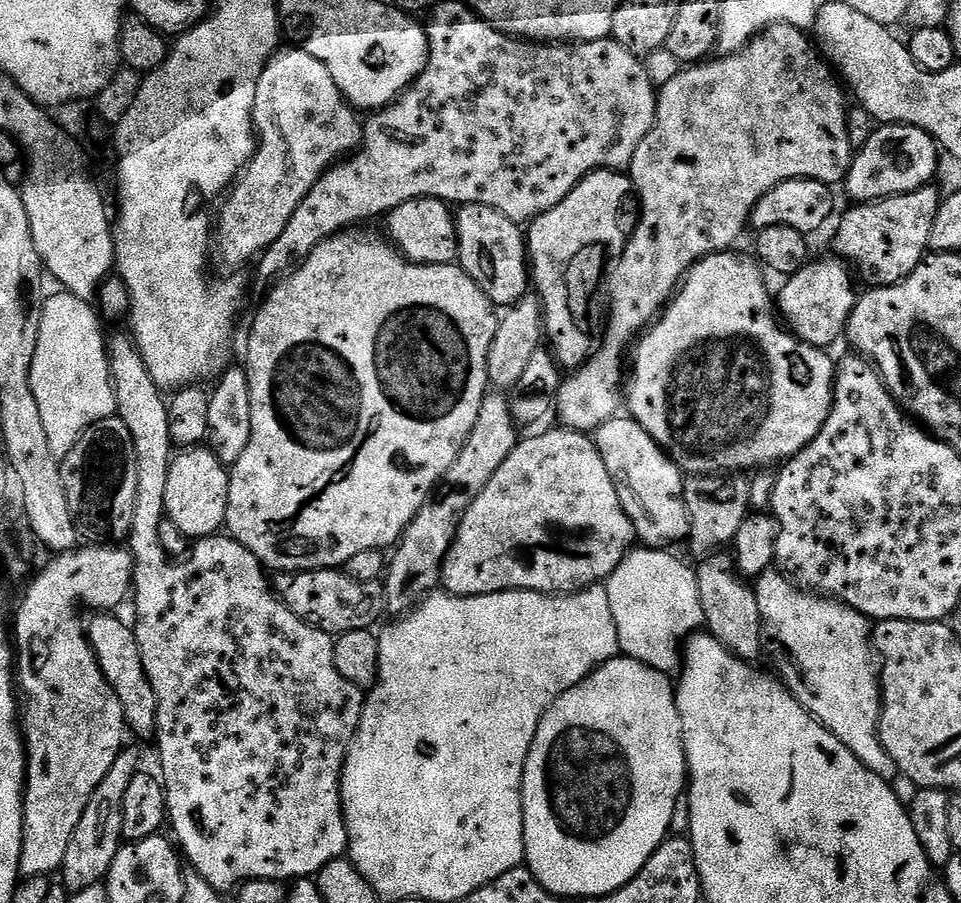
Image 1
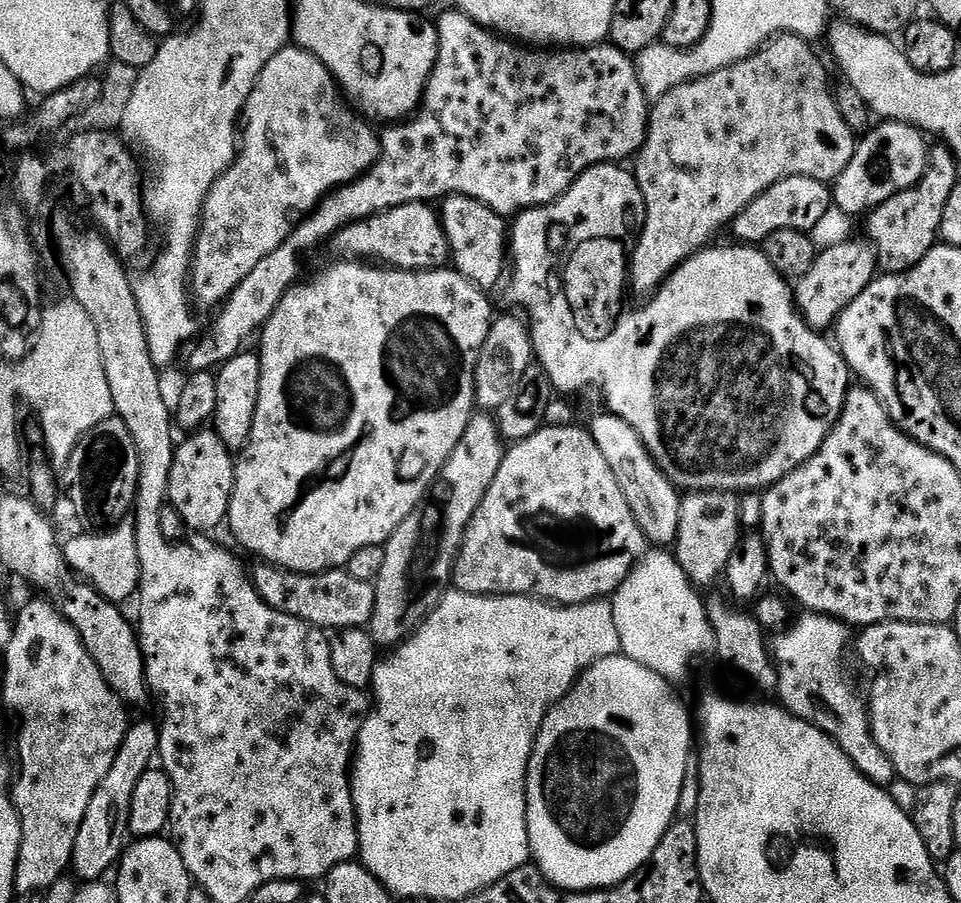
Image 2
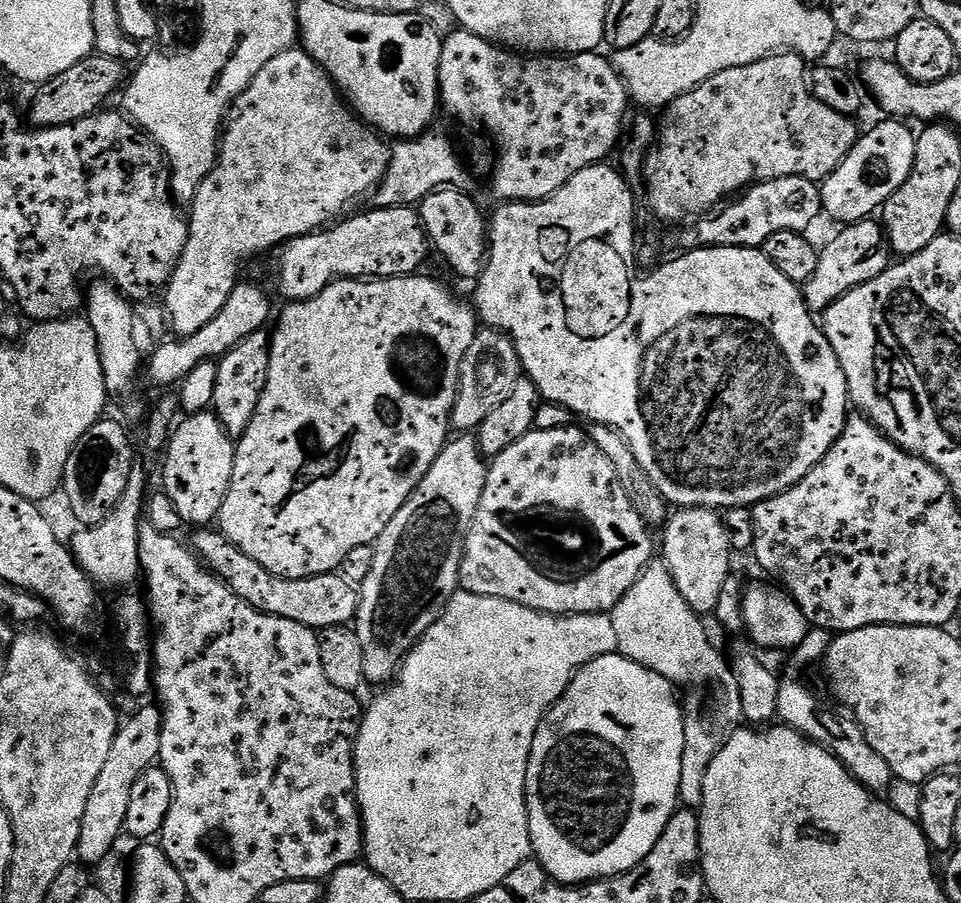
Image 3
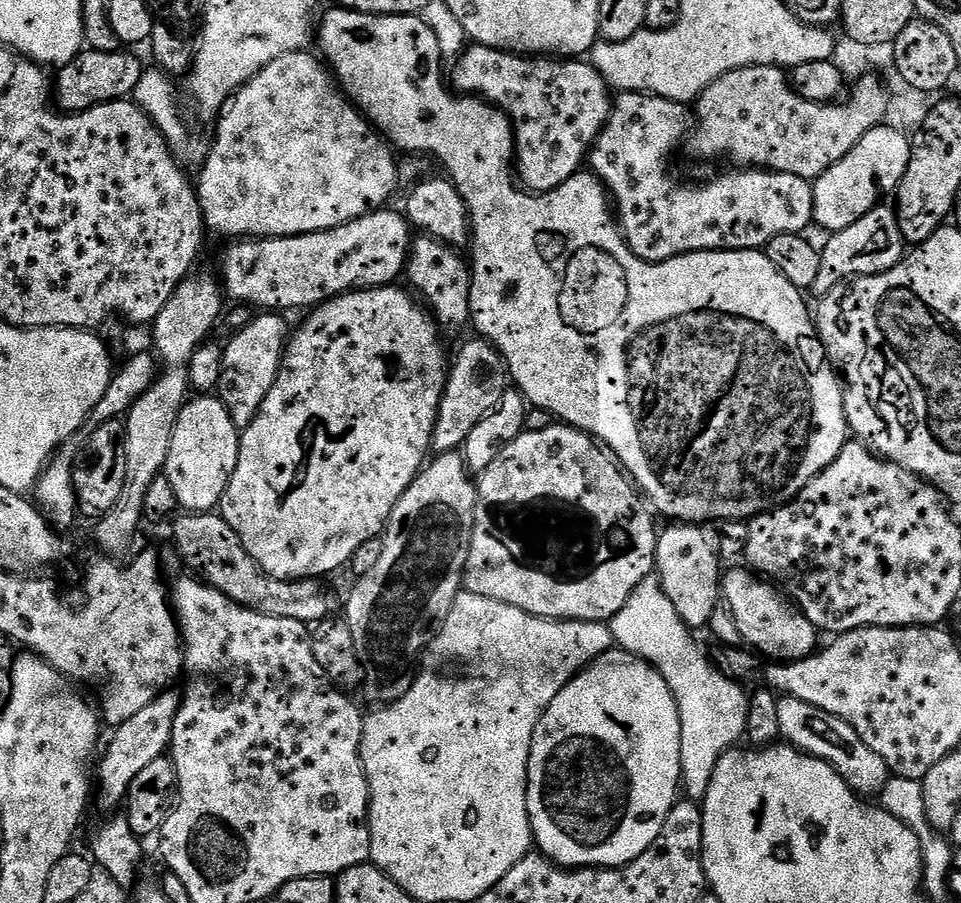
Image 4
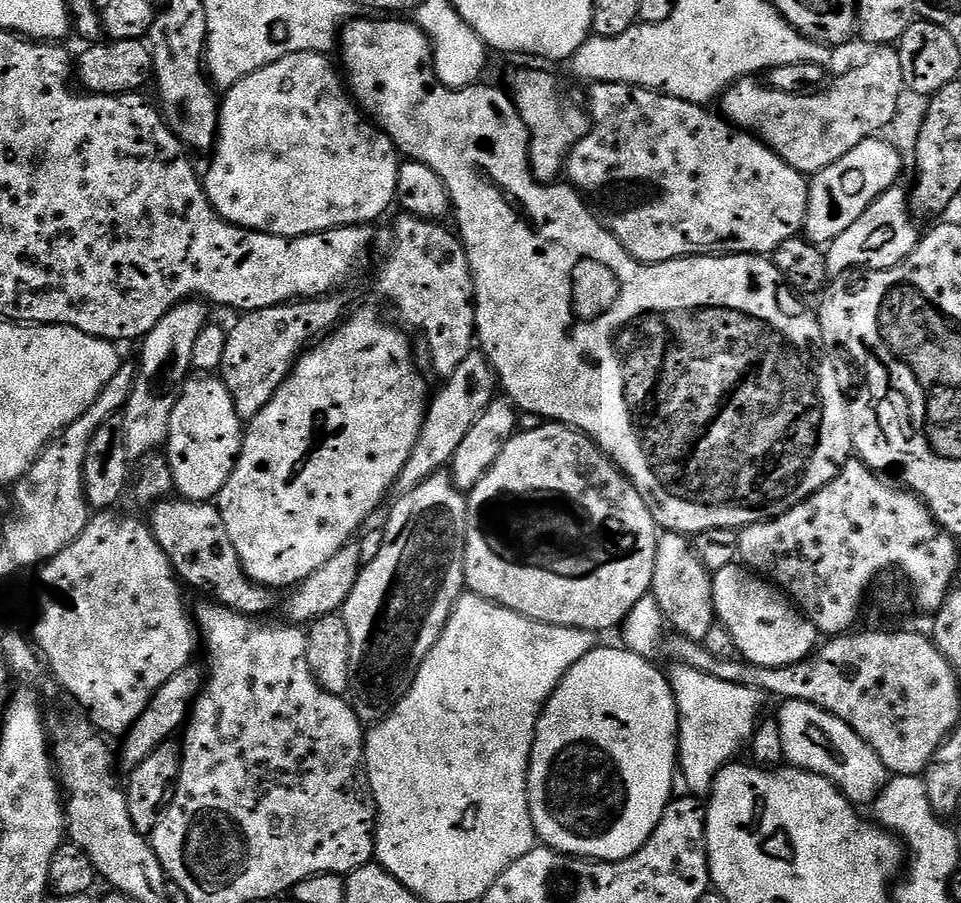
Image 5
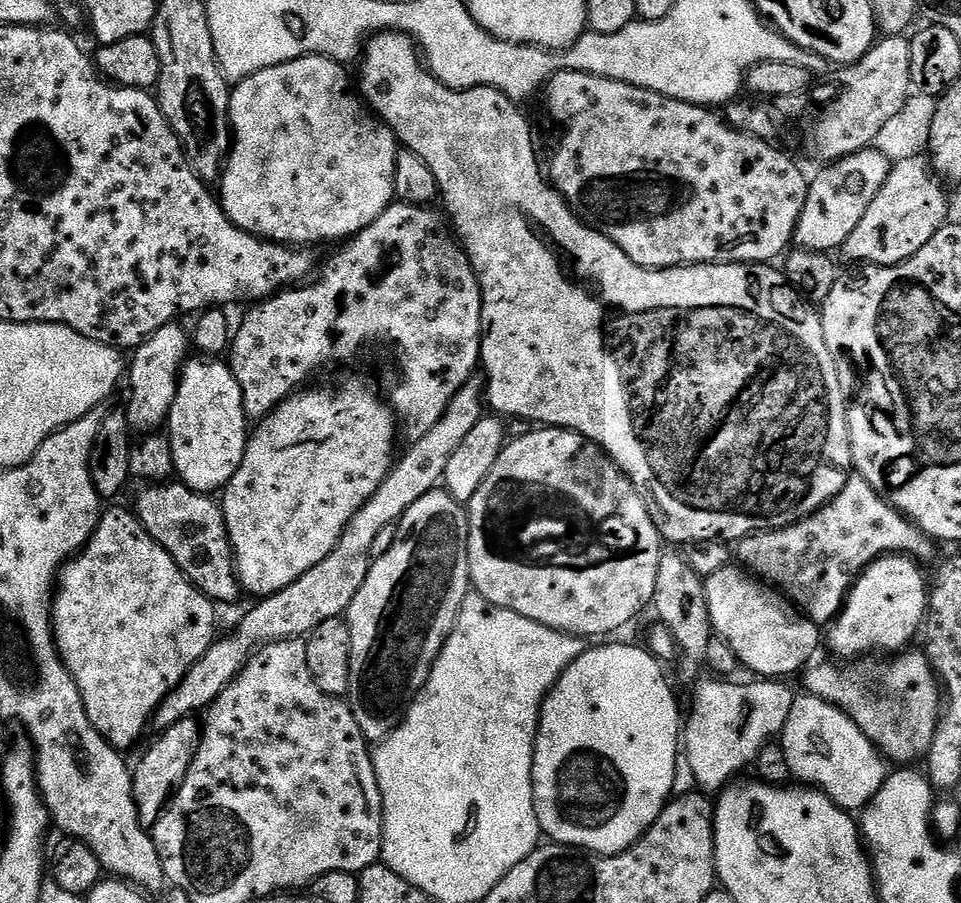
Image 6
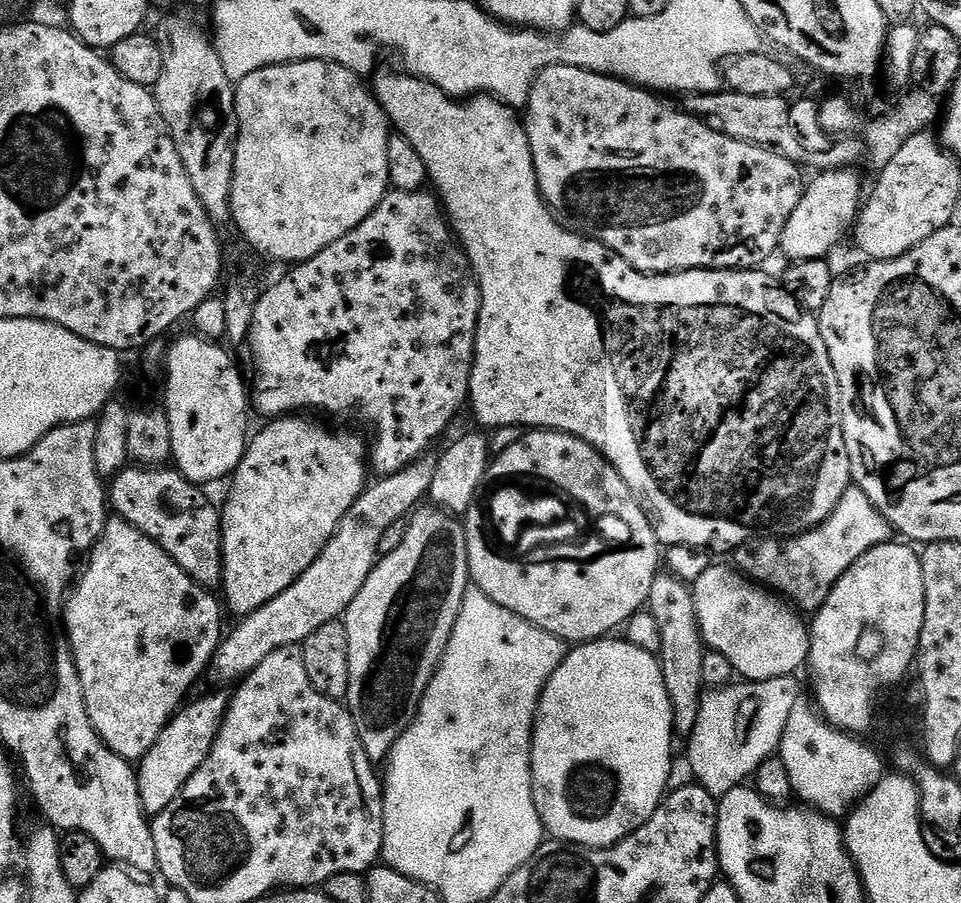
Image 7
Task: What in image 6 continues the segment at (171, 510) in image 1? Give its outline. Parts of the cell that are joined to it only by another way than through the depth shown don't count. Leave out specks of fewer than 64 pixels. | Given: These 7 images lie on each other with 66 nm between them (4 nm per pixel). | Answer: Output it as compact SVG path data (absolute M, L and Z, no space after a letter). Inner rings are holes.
M192 358L180 373L176 397L166 421L179 483L194 492L216 494L242 466L250 421L244 414L241 390L231 367L216 358ZM196 359L196 360L195 360ZM249 427L249 428L248 428ZM168 428L168 429L167 429Z

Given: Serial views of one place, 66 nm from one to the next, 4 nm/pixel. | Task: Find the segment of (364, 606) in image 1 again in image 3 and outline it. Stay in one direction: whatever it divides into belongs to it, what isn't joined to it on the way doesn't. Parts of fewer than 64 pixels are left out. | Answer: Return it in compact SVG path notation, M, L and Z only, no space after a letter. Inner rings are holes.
M212 530L193 531L196 533L190 539L191 547L211 571L227 581L247 604L258 611L278 618L290 618L290 622L317 630L342 628L355 621L360 594L357 585L351 584L339 571L297 580L282 578L278 574L270 574L270 570L254 562L254 558L250 558L241 548L229 544L219 531L208 531Z

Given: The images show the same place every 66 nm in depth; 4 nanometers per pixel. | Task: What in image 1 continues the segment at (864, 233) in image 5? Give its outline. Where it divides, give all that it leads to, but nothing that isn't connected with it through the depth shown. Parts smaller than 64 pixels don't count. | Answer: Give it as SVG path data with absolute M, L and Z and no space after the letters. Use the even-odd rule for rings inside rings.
M839 258L831 259L813 259L802 271L787 277L781 283L784 285L780 288L780 296L778 292L778 312L787 327L799 340L825 350L831 349L831 344L838 343L847 333L850 314L858 299L853 269Z

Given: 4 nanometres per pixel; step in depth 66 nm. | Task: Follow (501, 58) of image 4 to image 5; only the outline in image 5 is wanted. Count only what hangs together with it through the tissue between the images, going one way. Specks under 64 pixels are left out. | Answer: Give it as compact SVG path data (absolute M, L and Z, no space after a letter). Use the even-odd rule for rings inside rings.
M524 68L514 73L510 95L516 102L522 122L526 122L528 127L528 159L532 166L532 176L541 184L551 185L559 177L556 175L565 171L572 148L578 146L582 138L586 138L590 127L589 109L583 103L580 105L560 85L558 77L540 68Z

